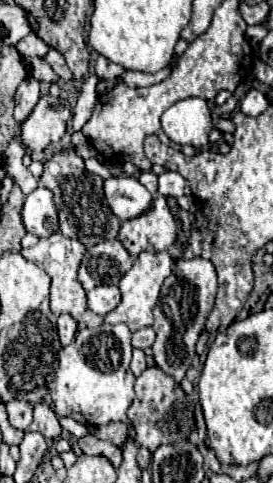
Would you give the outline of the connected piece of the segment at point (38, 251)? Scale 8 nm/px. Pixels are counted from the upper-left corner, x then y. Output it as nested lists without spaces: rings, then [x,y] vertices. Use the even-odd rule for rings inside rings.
[[[53,233],[45,239],[39,239],[39,243],[29,249],[21,249],[21,255],[27,261],[35,263],[37,267],[41,267],[49,273],[49,277],[51,277],[51,311],[55,315],[69,313],[69,315],[73,315],[73,319],[79,321],[87,309],[87,297],[83,291],[83,285],[77,279],[77,269],[79,269],[79,263],[81,263],[85,251],[87,251],[85,245],[81,245],[77,239],[63,237],[61,233]]]

